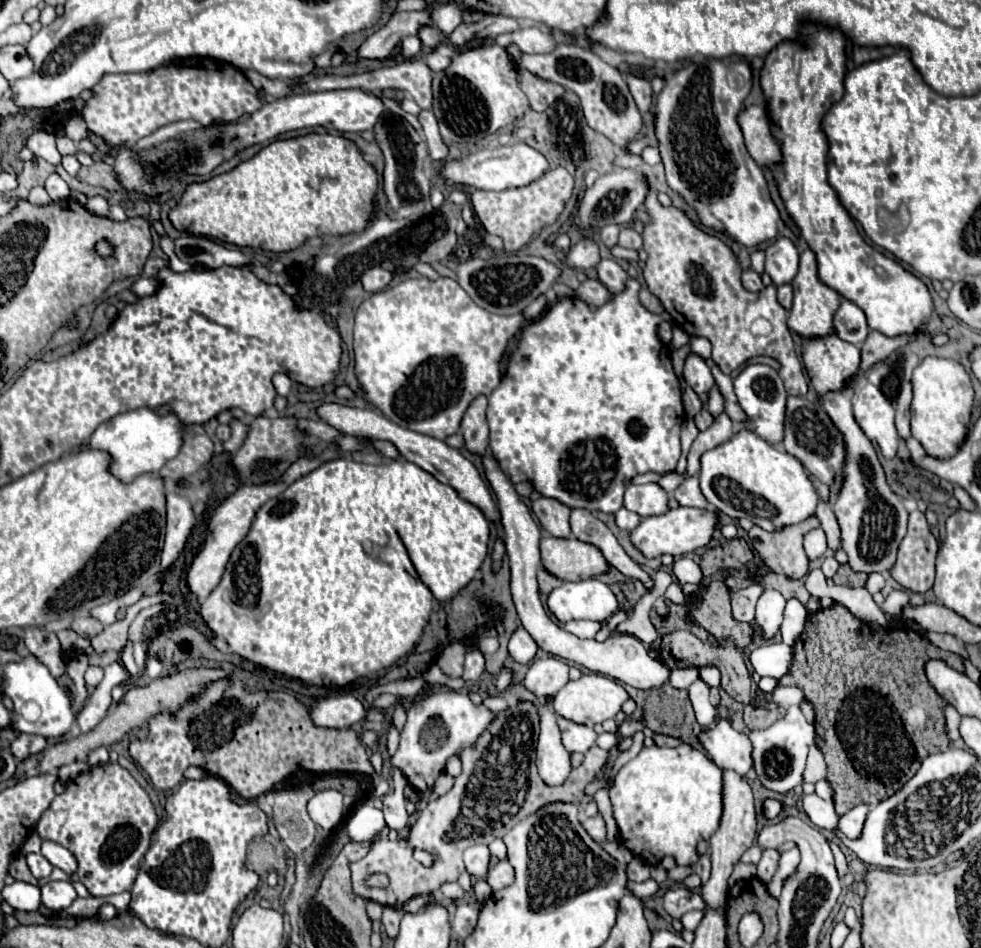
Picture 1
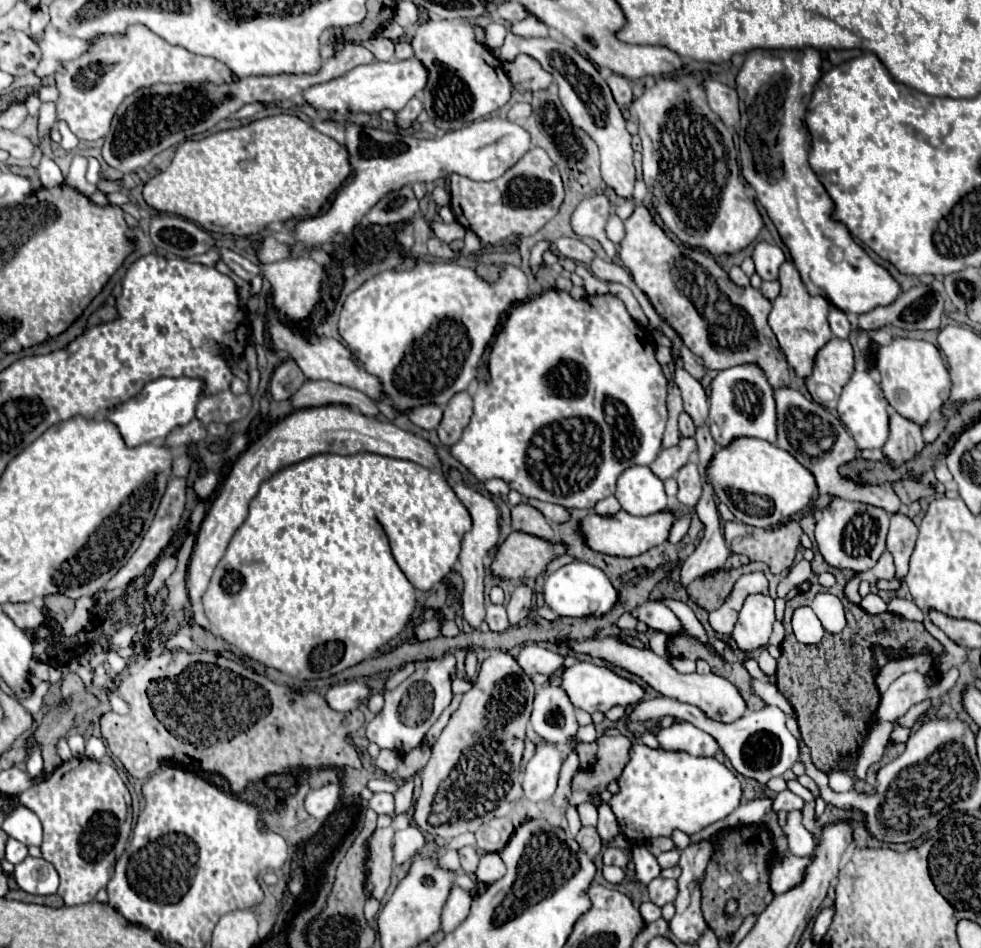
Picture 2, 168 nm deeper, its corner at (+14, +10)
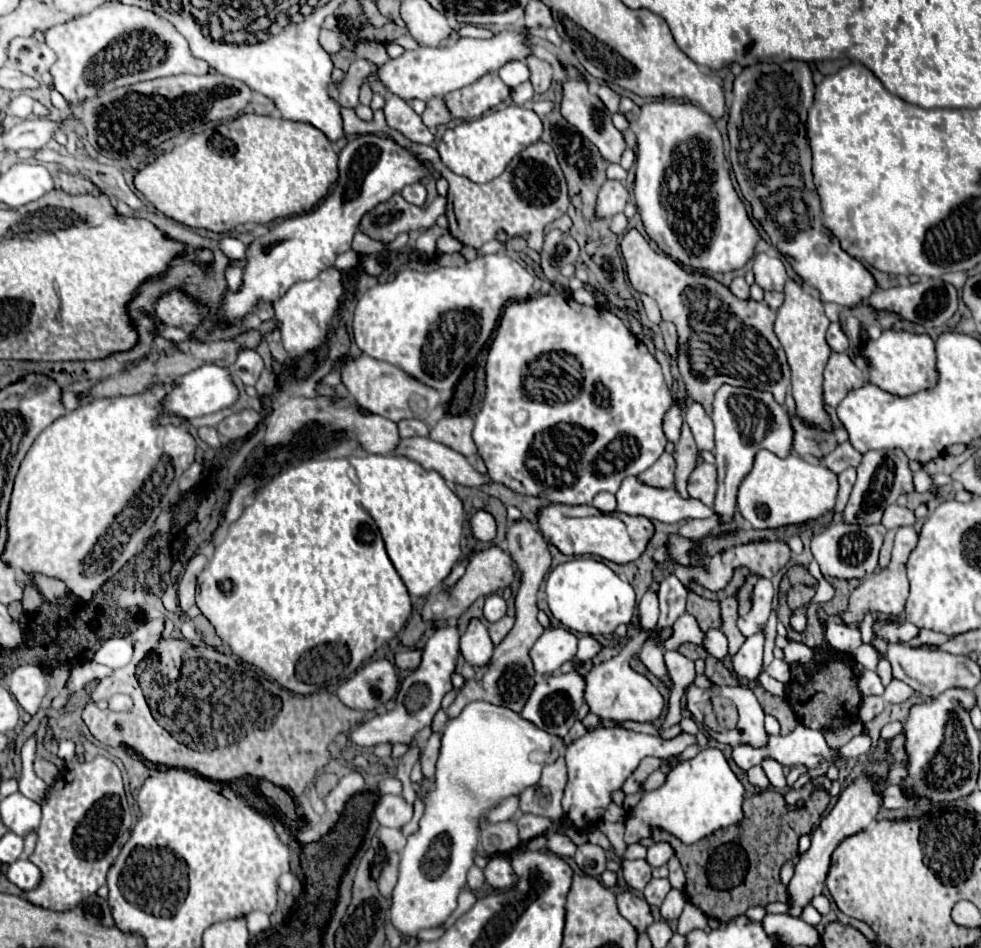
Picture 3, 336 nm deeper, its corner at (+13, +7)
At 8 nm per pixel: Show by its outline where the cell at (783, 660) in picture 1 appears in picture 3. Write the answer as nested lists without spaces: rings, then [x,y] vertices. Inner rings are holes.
[[[573,559],[557,565],[547,577],[545,593],[553,617],[571,631],[585,635],[611,635],[617,625],[629,625],[635,615],[635,593],[631,585],[595,559]]]

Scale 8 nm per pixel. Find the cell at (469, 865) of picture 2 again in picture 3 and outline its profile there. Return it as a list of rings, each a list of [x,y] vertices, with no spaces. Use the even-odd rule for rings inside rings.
[[[473,865],[469,869],[469,875],[467,875],[467,883],[469,883],[469,889],[479,889],[483,885],[485,877],[483,877],[483,869],[479,869],[477,865]]]

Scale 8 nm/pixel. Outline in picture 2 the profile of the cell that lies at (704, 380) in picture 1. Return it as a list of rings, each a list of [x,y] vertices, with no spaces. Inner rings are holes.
[[[676,368],[676,384],[682,390],[684,412],[692,418],[696,428],[704,426],[706,418],[708,418],[708,400],[706,400],[704,388],[684,368]]]

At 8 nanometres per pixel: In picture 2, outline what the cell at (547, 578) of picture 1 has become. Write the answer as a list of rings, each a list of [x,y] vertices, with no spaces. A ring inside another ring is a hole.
[[[520,580],[506,610],[508,610],[508,620],[510,624],[518,624],[522,618],[526,618],[526,614],[530,612],[532,608],[532,592],[534,590],[534,580]]]

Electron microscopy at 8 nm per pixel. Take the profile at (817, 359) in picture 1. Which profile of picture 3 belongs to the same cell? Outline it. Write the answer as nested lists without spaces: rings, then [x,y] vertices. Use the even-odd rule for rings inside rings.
[[[831,353],[825,367],[823,381],[823,401],[831,407],[837,407],[849,389],[863,385],[861,369],[849,359],[847,353]]]

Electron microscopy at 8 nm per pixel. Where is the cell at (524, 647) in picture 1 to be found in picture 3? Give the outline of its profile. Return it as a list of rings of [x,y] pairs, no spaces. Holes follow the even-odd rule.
[[[489,595],[487,601],[485,601],[485,607],[483,607],[483,615],[489,623],[493,621],[499,621],[503,615],[505,615],[505,599],[501,595]]]

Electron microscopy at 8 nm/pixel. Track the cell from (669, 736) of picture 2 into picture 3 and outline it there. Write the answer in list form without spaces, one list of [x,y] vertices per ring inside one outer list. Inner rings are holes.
[[[605,727],[591,729],[587,735],[573,741],[565,753],[567,775],[569,775],[565,795],[563,795],[565,817],[577,829],[591,827],[593,823],[599,821],[605,807],[611,803],[611,791],[621,789],[623,781],[633,773],[633,769],[643,757],[651,755],[659,759],[675,759],[689,745],[699,745],[697,737],[691,733],[679,733],[673,739],[663,739],[659,735],[645,735],[645,733],[623,731],[623,729],[605,729]]]

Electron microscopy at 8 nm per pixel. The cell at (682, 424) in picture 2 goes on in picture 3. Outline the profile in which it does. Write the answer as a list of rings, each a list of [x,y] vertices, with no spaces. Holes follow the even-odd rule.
[[[687,423],[681,425],[681,437],[677,441],[677,451],[675,451],[675,461],[677,461],[677,471],[675,471],[675,487],[677,491],[687,497],[685,485],[687,485],[687,477],[695,467],[695,459],[697,459],[697,445],[693,441],[691,429]]]

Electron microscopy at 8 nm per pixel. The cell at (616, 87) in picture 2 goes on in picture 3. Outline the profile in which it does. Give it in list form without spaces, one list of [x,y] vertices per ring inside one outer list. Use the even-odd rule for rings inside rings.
[[[601,85],[601,87],[599,87],[599,91],[597,91],[597,95],[599,95],[599,99],[607,105],[607,109],[609,109],[611,113],[617,113],[617,111],[619,111],[621,95],[619,95],[619,93],[615,93],[611,87]]]

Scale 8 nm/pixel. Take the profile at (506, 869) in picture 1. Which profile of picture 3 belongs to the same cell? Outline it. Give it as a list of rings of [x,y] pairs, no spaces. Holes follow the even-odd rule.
[[[491,857],[485,865],[485,881],[495,889],[505,889],[511,887],[517,877],[505,857]]]

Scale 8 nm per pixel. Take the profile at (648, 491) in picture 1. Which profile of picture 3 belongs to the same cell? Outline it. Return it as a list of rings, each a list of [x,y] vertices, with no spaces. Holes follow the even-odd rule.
[[[625,477],[621,483],[621,489],[617,491],[617,511],[623,511],[627,515],[641,515],[651,521],[663,521],[663,523],[677,523],[681,519],[705,519],[713,513],[711,507],[703,505],[701,501],[683,499],[677,489],[657,489],[651,485],[645,485],[639,481],[639,477]]]

